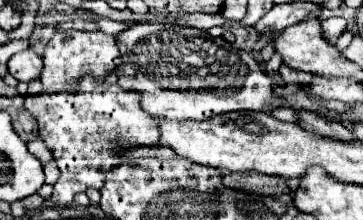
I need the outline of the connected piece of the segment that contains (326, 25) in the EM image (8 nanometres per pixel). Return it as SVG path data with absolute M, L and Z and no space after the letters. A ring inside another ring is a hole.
M328 18L322 20L322 34L328 44L336 44L338 36L346 30L346 20L344 18Z

